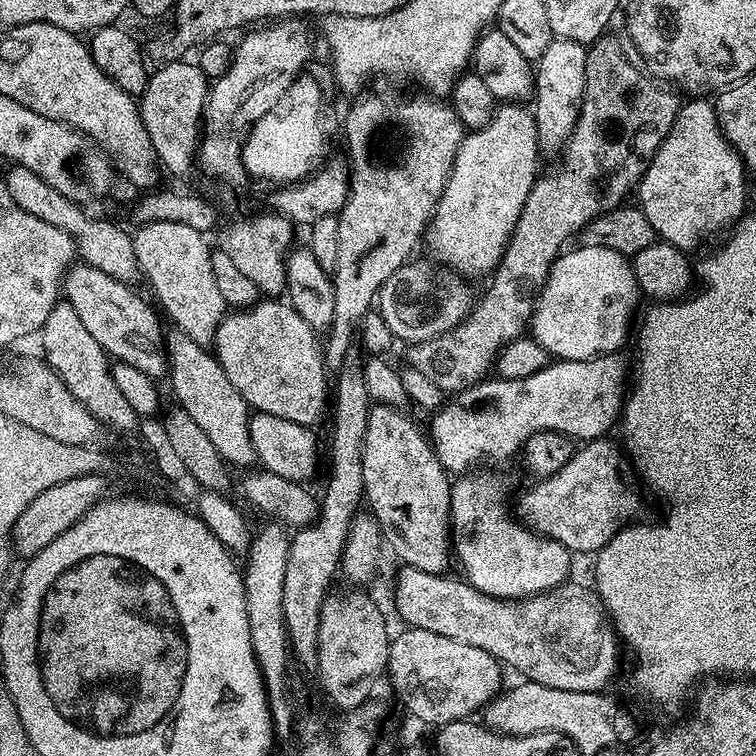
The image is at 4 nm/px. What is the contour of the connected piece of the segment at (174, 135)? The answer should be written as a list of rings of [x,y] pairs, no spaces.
[[[181,58],[171,62],[164,62],[160,68],[151,73],[148,78],[148,85],[143,96],[139,97],[138,103],[142,122],[146,126],[146,134],[150,134],[150,142],[156,151],[157,161],[168,172],[176,176],[184,176],[191,170],[192,164],[198,160],[198,121],[203,117],[206,99],[206,77],[202,74],[199,63],[187,64],[187,59]]]

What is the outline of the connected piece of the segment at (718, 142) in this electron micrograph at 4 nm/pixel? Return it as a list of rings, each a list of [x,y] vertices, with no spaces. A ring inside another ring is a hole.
[[[692,98],[689,101],[689,104],[688,101],[681,103],[672,129],[652,155],[648,169],[644,171],[644,177],[638,185],[638,207],[646,214],[650,226],[658,229],[661,241],[668,241],[685,254],[691,253],[691,248],[698,247],[707,236],[731,229],[732,225],[745,215],[744,203],[748,200],[748,184],[744,181],[744,160],[720,132],[715,103],[708,98]]]

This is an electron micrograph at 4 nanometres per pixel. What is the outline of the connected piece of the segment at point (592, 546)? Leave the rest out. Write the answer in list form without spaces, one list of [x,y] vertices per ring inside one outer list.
[[[605,438],[583,443],[557,474],[537,481],[537,485],[526,491],[517,504],[515,501],[517,521],[560,542],[573,554],[589,556],[603,549],[621,529],[639,521],[642,498],[626,480],[626,462],[621,449],[610,441]]]

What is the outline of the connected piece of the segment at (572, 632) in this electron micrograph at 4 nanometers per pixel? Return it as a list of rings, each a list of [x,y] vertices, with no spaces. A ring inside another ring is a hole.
[[[401,565],[394,586],[394,604],[404,624],[445,635],[466,646],[485,650],[497,661],[522,674],[524,680],[556,690],[598,692],[607,689],[620,660],[620,639],[612,622],[607,618],[600,597],[591,587],[566,582],[541,595],[526,600],[495,600],[484,595],[467,581],[448,574],[427,574],[416,567]]]

